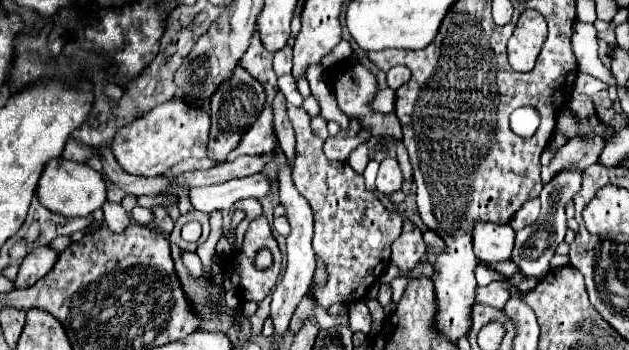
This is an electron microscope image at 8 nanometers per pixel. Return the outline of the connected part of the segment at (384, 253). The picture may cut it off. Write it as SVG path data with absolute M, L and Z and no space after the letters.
M287 102L287 114L295 128L297 136L297 158L293 162L293 182L301 196L309 202L313 214L315 214L315 236L313 236L313 250L319 258L325 260L329 280L323 288L316 286L313 290L314 298L320 306L327 309L331 304L353 304L357 300L363 300L369 292L369 288L379 280L381 272L387 268L391 260L391 244L401 234L401 216L395 210L387 210L385 204L365 188L363 176L351 170L347 162L331 162L327 160L323 152L323 140L313 134L309 126L309 114L303 108L297 108Z

